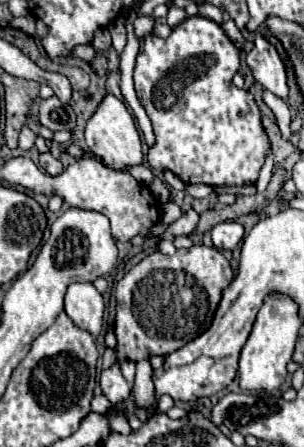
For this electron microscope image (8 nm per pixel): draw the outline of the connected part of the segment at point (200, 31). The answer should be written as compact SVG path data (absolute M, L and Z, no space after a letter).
M191 16L187 20L183 20L179 26L173 28L173 32L167 36L167 38L159 38L155 34L147 34L143 38L143 44L141 44L141 50L137 54L137 64L135 64L135 74L133 74L133 80L135 80L135 92L137 92L137 98L141 102L141 106L145 108L151 124L153 124L153 134L155 134L155 144L149 146L149 154L147 154L147 160L151 164L151 168L155 170L171 170L175 172L185 184L209 184L209 186L243 186L243 184L255 184L257 178L259 178L259 172L263 168L263 162L265 162L265 150L269 148L269 142L267 142L267 136L265 136L265 130L261 126L261 112L259 112L259 106L255 104L255 98L247 92L247 90L241 90L241 88L235 88L231 78L237 74L239 70L239 50L233 46L233 42L227 38L227 34L223 32L223 28L219 24L215 24L213 20L207 20L203 16Z

